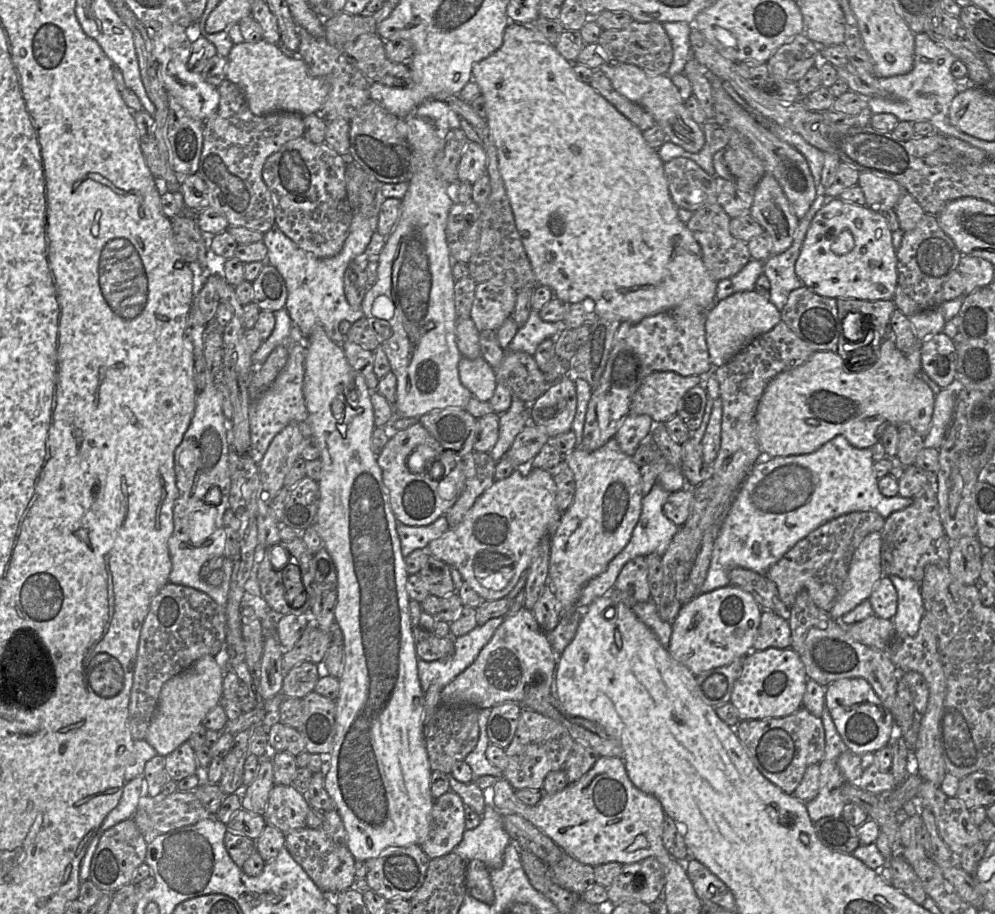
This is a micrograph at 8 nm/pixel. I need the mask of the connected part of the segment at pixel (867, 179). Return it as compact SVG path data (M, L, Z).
M860 172L857 185L862 189L866 206L876 212L894 210L903 188L895 180L877 176L869 172Z

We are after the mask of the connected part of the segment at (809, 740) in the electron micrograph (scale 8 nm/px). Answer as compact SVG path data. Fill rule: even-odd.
M800 707L784 717L742 720L735 732L760 773L787 794L793 794L808 765L822 760L825 731L820 717Z

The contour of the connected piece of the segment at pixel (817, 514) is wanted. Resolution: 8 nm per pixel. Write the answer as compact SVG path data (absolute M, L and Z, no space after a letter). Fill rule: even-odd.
M842 435L836 436L835 438L831 439L823 446L821 446L818 450L808 454L777 456L771 458L771 457L762 456L761 452L760 460L753 466L751 472L749 473L745 481L742 483L739 490L737 491L735 498L731 504L731 507L729 509L729 512L725 517L721 529L714 541L709 568L707 570L705 580L701 585L700 593L707 593L717 588L726 587L727 585L729 585L728 572L735 567L746 568L760 575L765 575L767 570L773 564L779 561L783 557L783 555L788 550L790 550L799 540L806 537L811 531L815 530L822 524L834 518L837 518L839 516L851 512L875 511L879 513L886 520L892 513L903 510L906 507L910 506L913 502L913 498L905 498L900 495L894 497L886 497L881 494L878 488L879 479L875 476L873 463L874 462L873 462L871 448L862 448L862 449L856 448L852 446L848 442L848 440Z

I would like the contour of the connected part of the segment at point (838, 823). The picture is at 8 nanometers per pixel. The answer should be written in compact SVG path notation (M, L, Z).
M825 816L813 822L814 831L820 842L827 848L851 854L859 845L857 827L843 816Z

